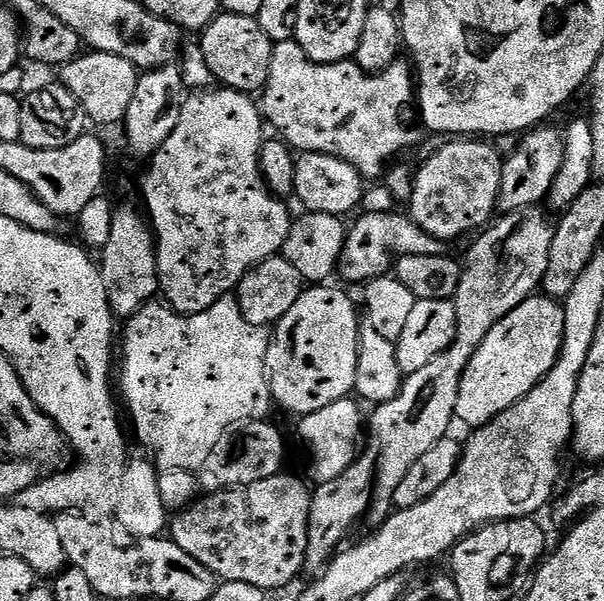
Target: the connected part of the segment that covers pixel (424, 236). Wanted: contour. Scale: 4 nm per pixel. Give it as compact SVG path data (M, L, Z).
M360 213L359 219L347 232L347 243L339 261L338 273L344 274L351 282L366 284L374 278L383 278L392 273L395 259L404 254L442 254L444 243L425 232L406 213L390 214Z

